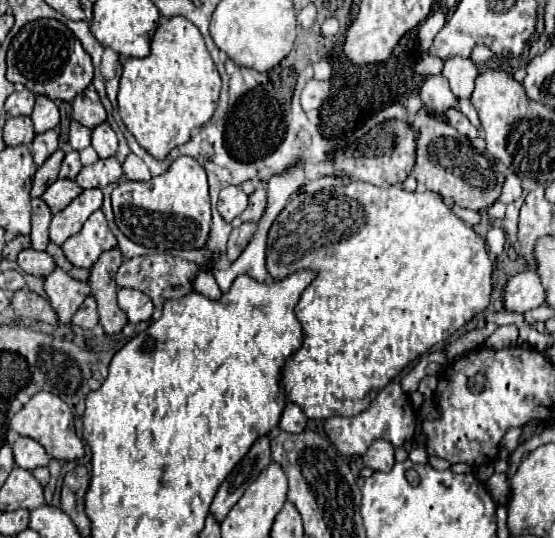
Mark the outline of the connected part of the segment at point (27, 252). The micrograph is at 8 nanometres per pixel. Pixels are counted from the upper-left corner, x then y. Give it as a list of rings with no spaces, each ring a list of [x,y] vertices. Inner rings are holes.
[[[22,249],[18,253],[18,259],[16,263],[20,265],[20,269],[24,273],[30,273],[30,275],[38,275],[38,277],[46,277],[46,273],[52,273],[54,271],[54,259],[44,253],[44,251],[36,251],[36,249]]]

